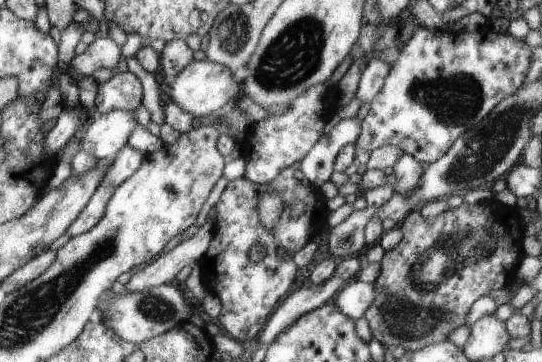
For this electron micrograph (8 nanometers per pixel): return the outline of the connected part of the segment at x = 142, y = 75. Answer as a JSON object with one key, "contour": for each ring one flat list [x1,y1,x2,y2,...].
{"contour":[[135,54,125,58,127,70,136,75,136,78,141,82,143,95,141,105,150,113,150,120,160,127,164,123,164,114,162,104,160,104,161,88,156,83,154,73,144,70,138,64]]}

